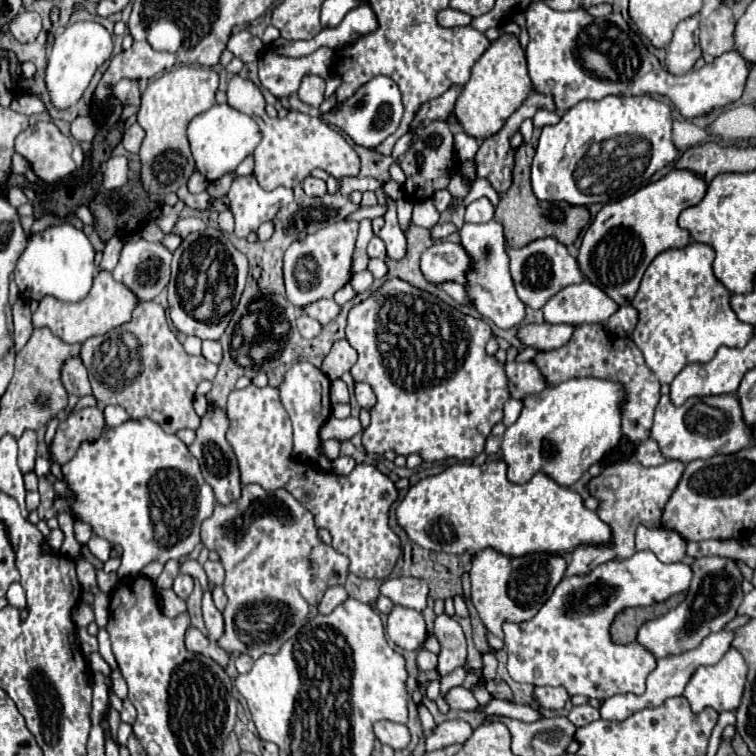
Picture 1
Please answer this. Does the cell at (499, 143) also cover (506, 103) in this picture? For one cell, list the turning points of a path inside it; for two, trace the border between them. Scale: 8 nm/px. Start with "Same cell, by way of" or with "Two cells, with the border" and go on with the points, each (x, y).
Two cells, with the border (481, 142), (497, 134), (504, 127), (506, 120), (522, 106), (533, 91)

